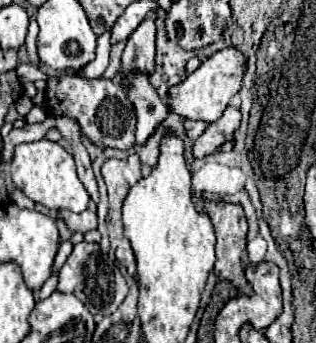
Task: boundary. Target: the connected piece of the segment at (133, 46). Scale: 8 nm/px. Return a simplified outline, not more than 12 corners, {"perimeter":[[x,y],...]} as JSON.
{"perimeter":[[146,17],[128,37],[122,69],[154,71],[156,23]]}

